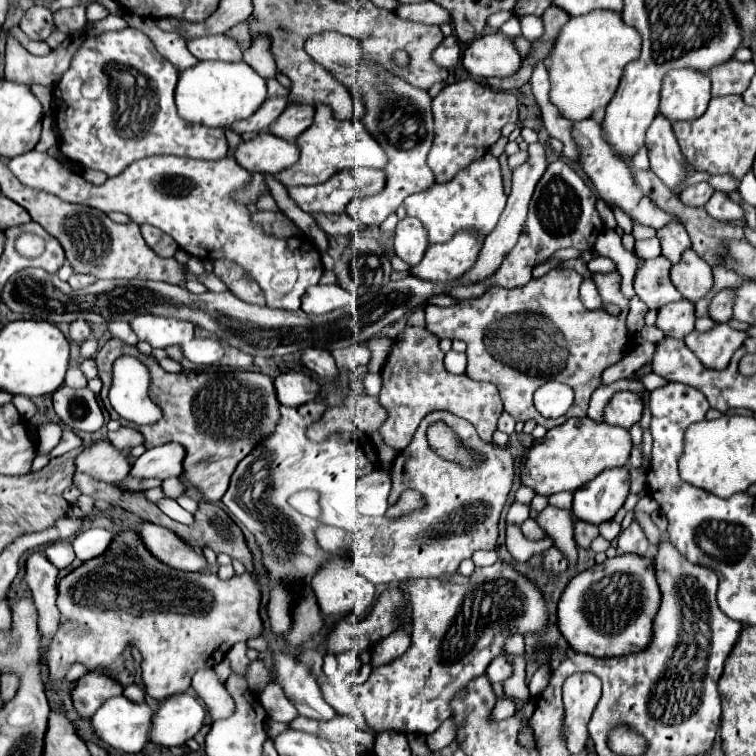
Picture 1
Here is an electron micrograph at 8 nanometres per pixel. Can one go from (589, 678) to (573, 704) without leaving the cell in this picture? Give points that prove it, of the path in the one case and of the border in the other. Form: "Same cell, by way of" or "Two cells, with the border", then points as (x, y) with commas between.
Same cell, by way of (586, 697)

